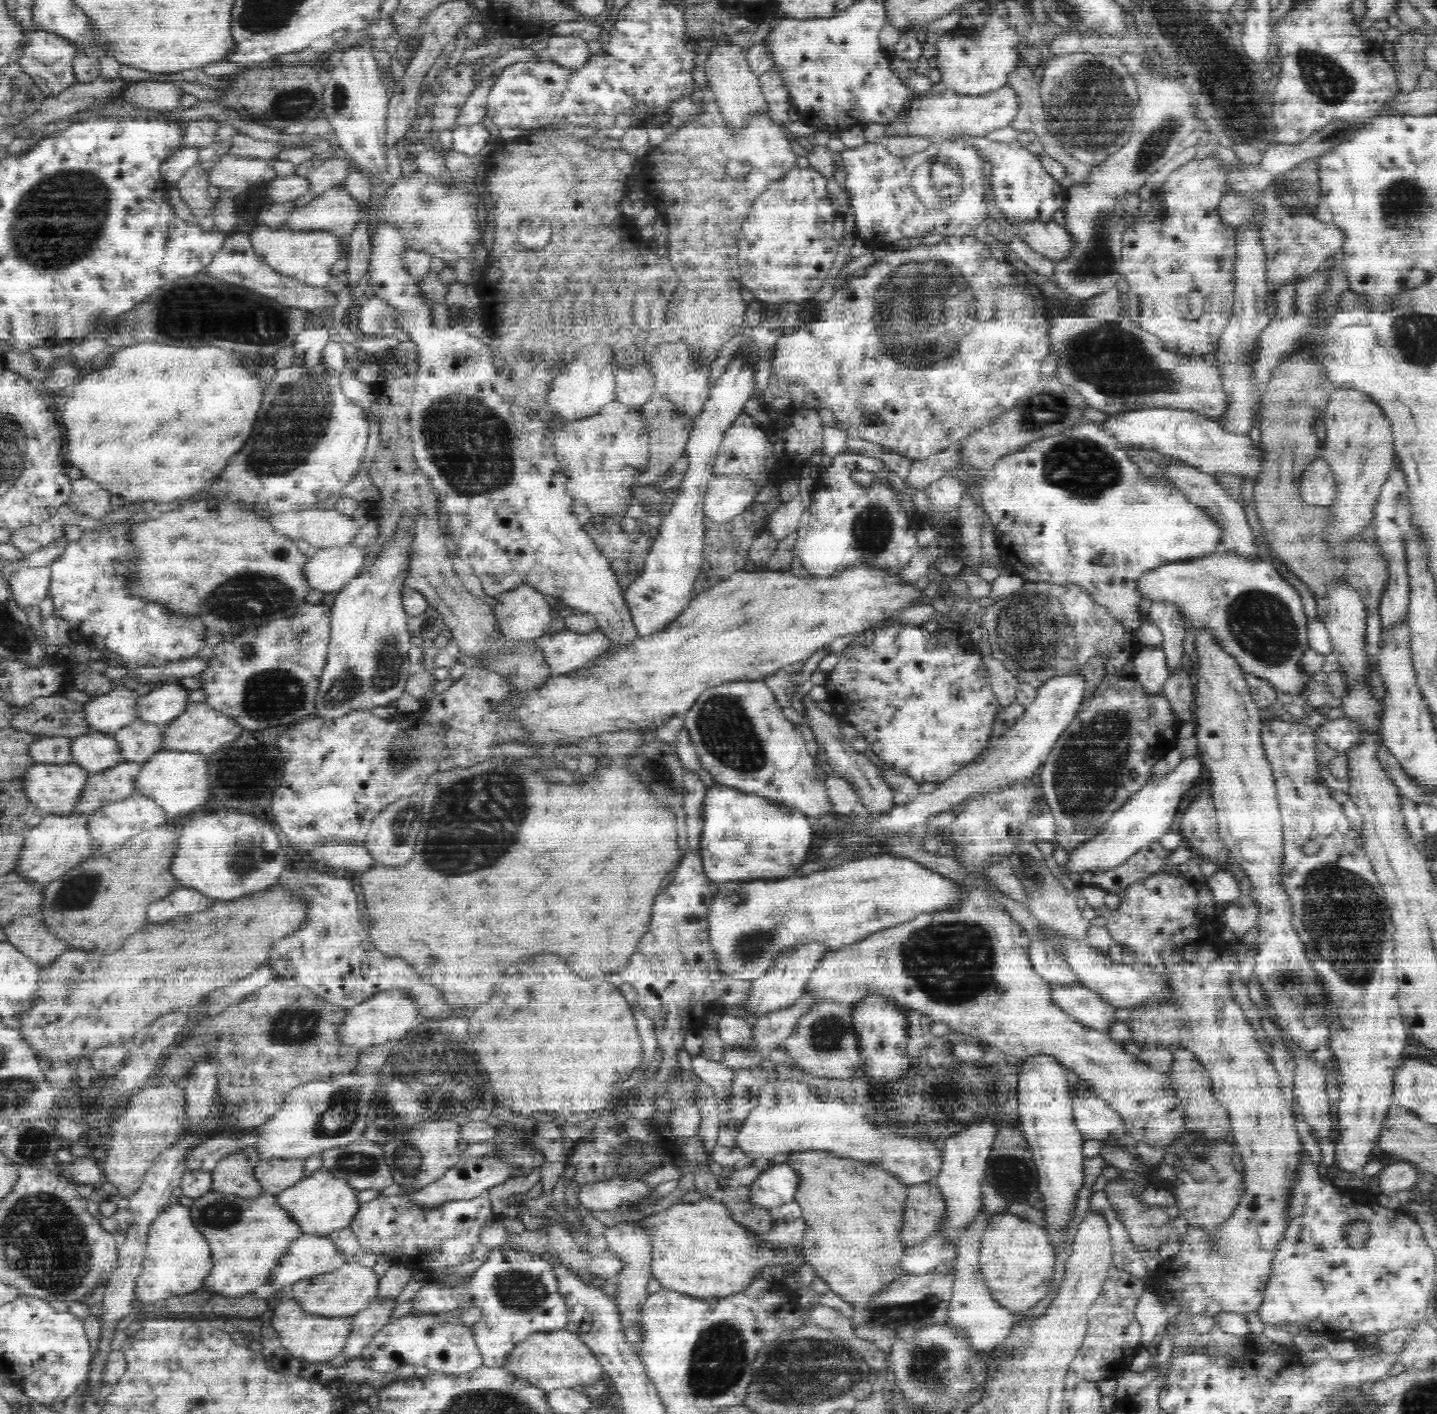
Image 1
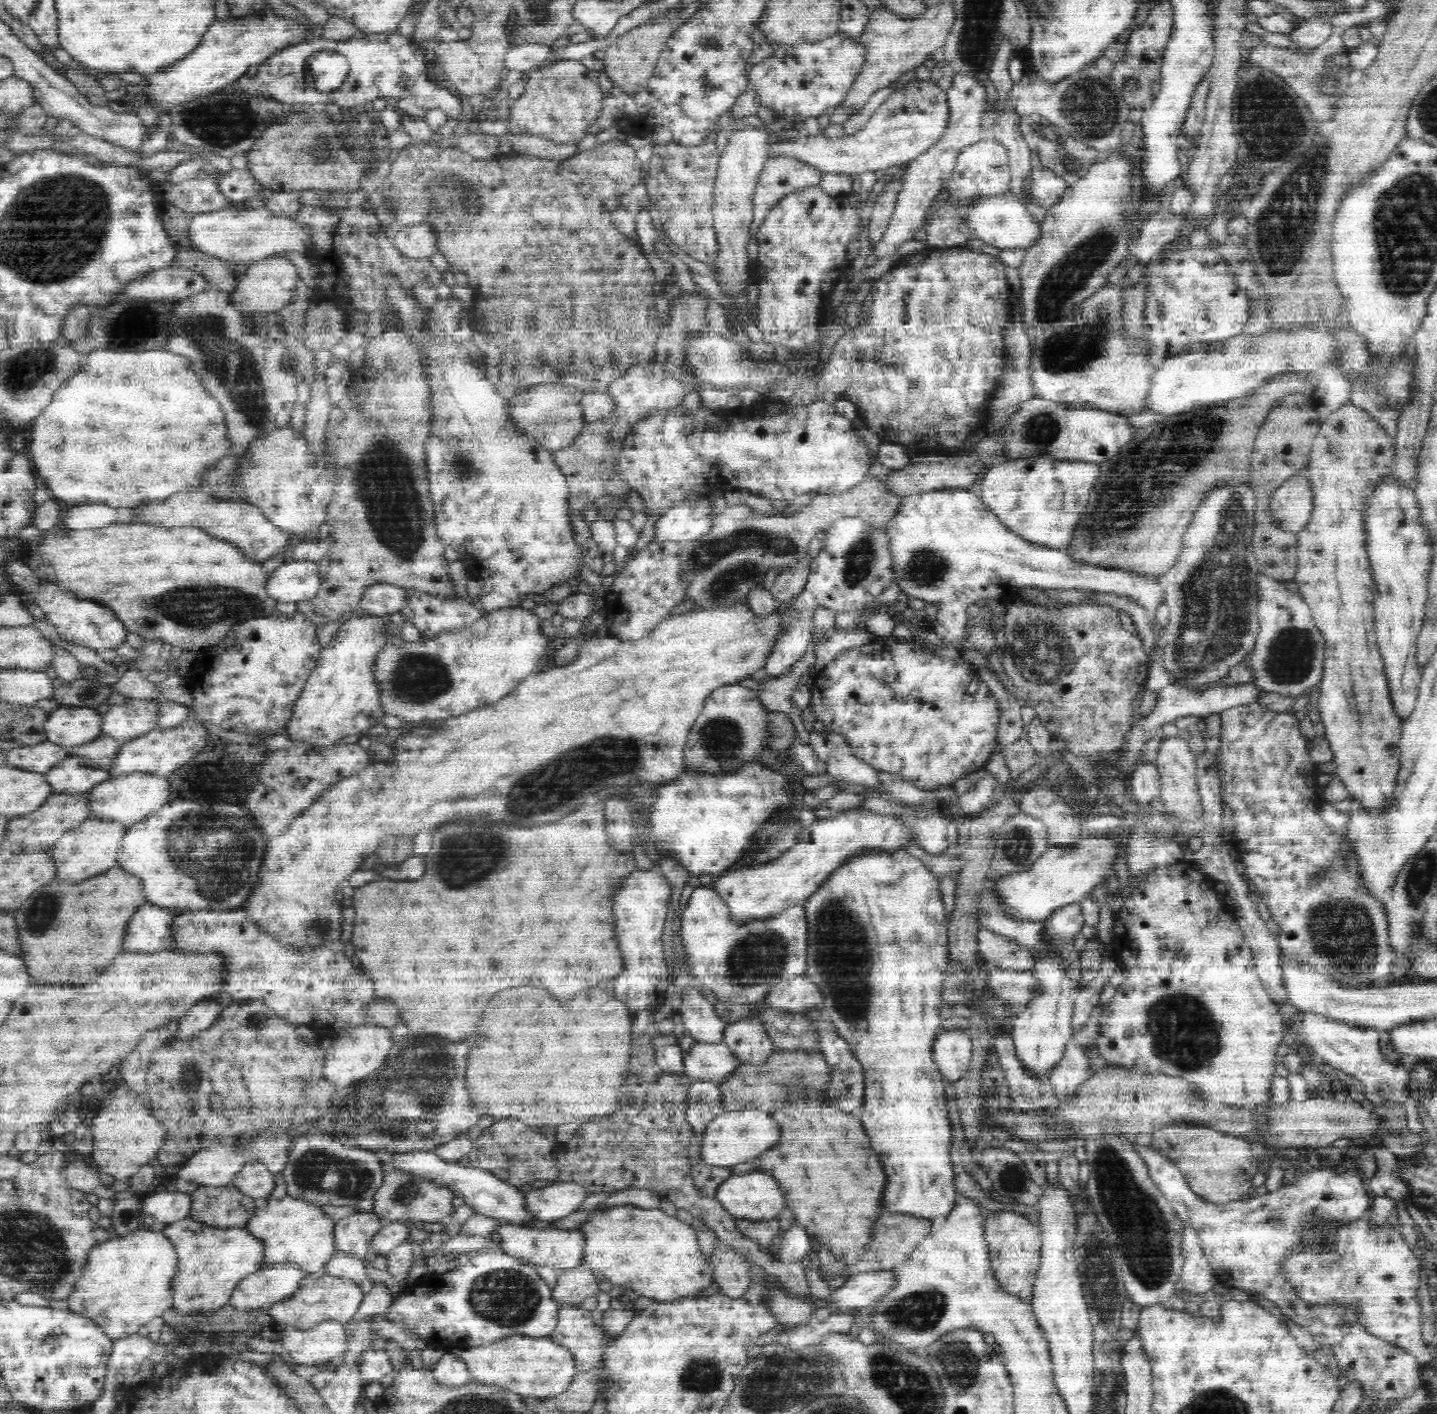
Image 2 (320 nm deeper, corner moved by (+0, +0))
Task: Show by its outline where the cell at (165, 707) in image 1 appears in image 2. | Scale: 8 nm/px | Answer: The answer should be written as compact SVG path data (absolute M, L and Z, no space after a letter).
M127 696L123 704L112 705L103 716L103 734L109 734L125 744L132 738L136 738L158 727L162 707L166 701L160 703L153 698L143 699L138 696Z

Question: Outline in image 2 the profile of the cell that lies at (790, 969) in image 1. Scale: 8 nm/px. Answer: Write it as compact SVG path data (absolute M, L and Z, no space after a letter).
M766 998L759 999L751 1006L751 1013L728 1025L724 1043L744 1065L760 1064L775 1051L774 1040L766 1031L765 1022L761 1019L766 1010L770 1010Z

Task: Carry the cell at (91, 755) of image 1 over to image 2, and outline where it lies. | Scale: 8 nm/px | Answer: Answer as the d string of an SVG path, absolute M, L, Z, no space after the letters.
M71 752L46 773L53 792L86 792L101 782L109 781L112 772L108 768L88 765L81 754Z

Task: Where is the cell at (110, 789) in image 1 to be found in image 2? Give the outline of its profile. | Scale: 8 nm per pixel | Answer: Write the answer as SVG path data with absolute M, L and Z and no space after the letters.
M90 789L86 792L78 792L78 794L52 793L51 797L33 813L11 817L8 838L25 842L29 848L35 848L35 850L38 850L42 844L55 844L66 832L82 824L88 817L92 817L93 806L91 806L89 792Z

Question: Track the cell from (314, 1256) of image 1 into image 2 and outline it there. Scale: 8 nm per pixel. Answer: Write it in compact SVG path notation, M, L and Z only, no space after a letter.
M295 1262L266 1263L260 1270L246 1276L238 1283L230 1302L240 1310L261 1308L269 1312L274 1303L280 1302L294 1294L308 1274L310 1274L310 1270L300 1268Z

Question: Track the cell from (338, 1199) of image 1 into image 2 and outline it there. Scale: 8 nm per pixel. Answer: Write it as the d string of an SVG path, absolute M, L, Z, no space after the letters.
M284 1194L280 1198L268 1197L259 1204L254 1216L247 1221L252 1234L265 1242L265 1264L270 1262L295 1262L310 1272L322 1269L328 1258L333 1256L335 1246L335 1224L330 1214L324 1212L319 1202L308 1202L303 1196Z

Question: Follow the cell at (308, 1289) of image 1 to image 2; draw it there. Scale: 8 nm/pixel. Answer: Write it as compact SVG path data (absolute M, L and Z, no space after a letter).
M323 1269L310 1272L302 1280L294 1294L288 1298L274 1303L268 1312L274 1322L279 1321L286 1325L296 1326L306 1330L314 1324L327 1320L338 1320L346 1323L360 1308L360 1302L364 1298L360 1283L352 1278L328 1274Z

